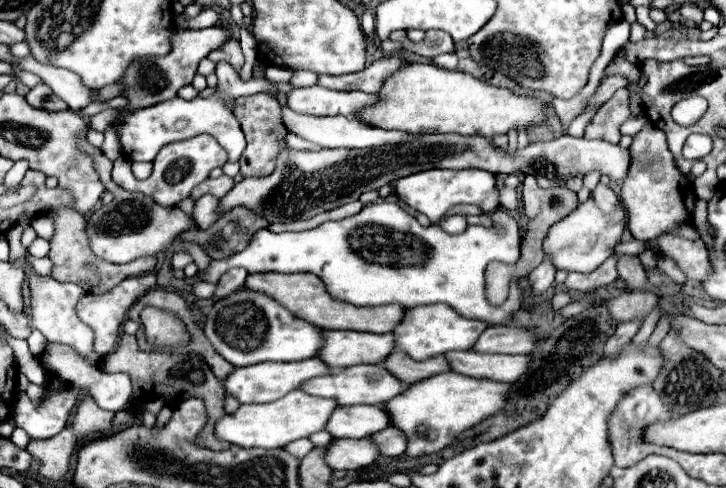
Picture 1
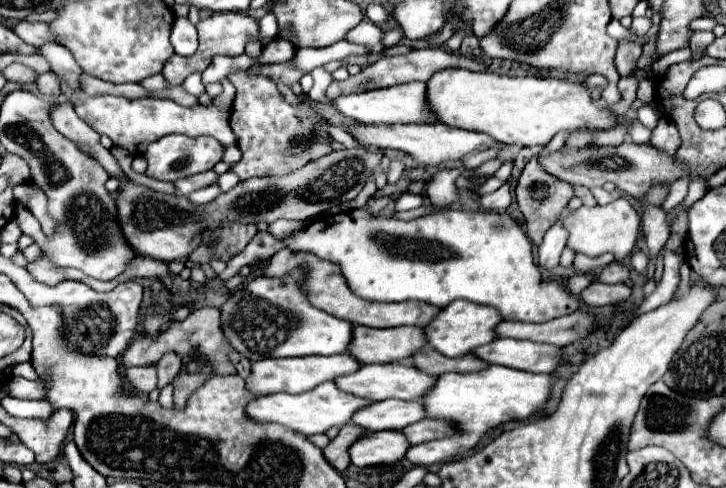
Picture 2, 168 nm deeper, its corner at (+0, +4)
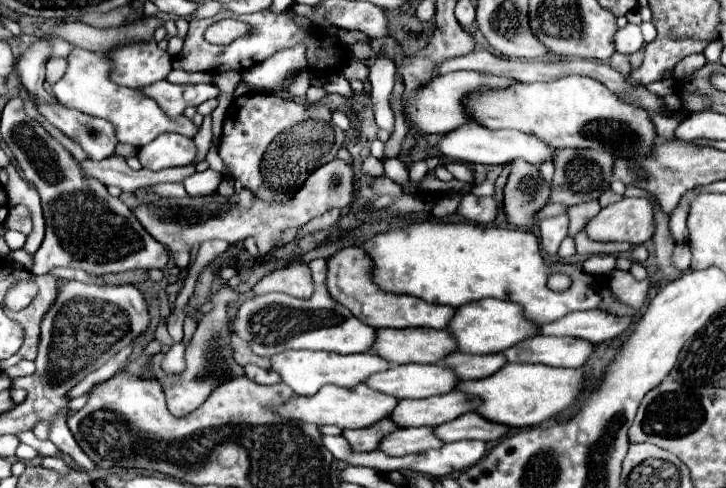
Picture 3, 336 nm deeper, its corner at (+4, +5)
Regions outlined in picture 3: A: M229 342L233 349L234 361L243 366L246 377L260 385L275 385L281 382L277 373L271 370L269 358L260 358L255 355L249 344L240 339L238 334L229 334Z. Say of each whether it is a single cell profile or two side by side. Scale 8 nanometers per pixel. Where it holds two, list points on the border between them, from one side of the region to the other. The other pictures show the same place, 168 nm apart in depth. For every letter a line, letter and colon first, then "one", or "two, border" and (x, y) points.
A: two, border (243, 366), (253, 363), (270, 370)

